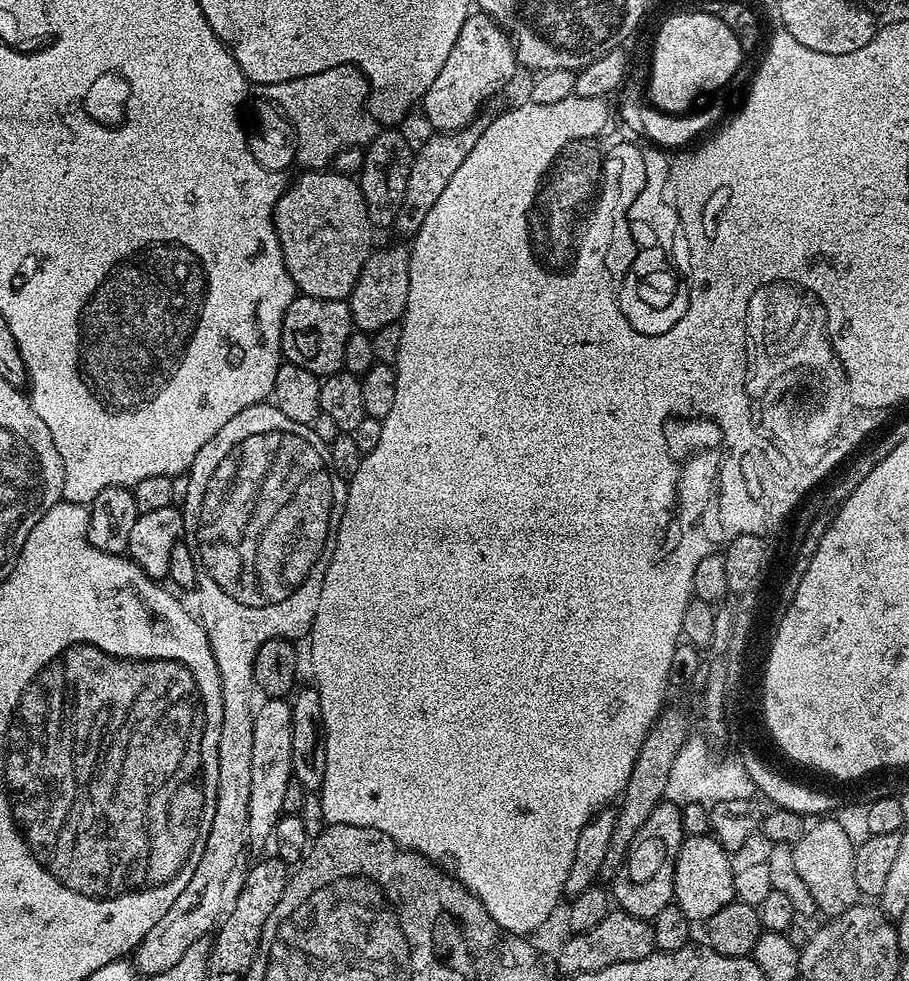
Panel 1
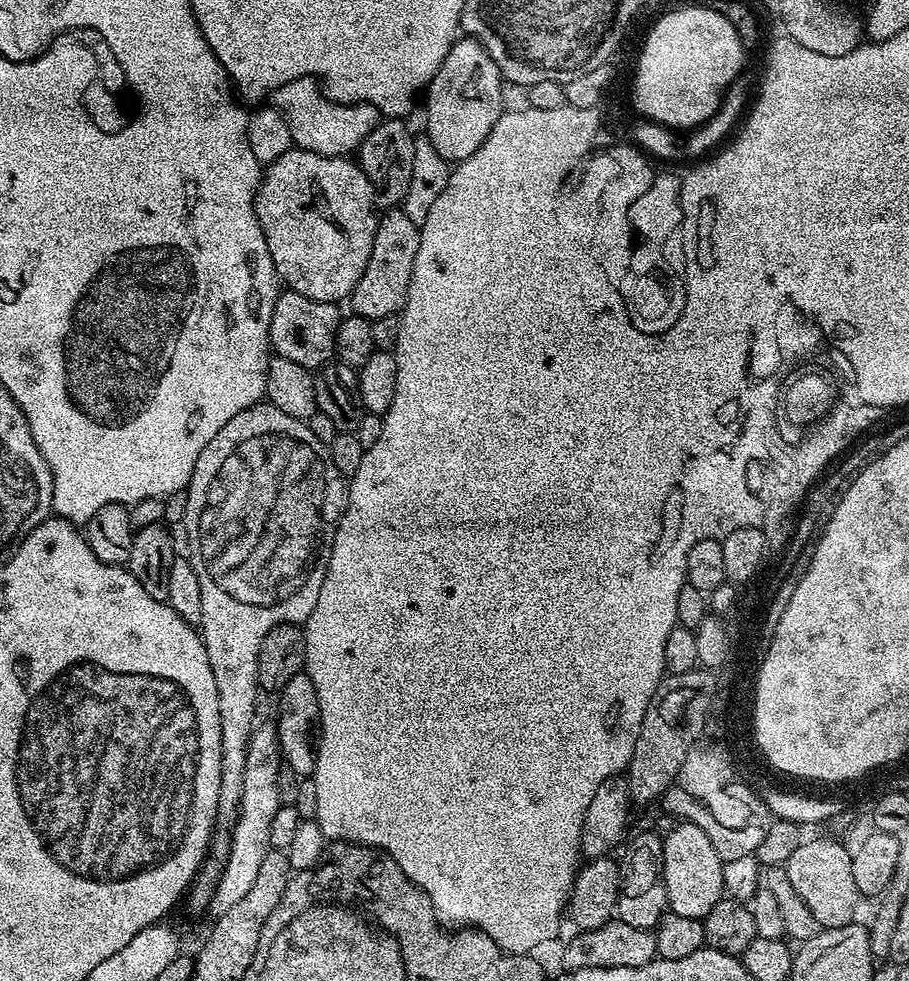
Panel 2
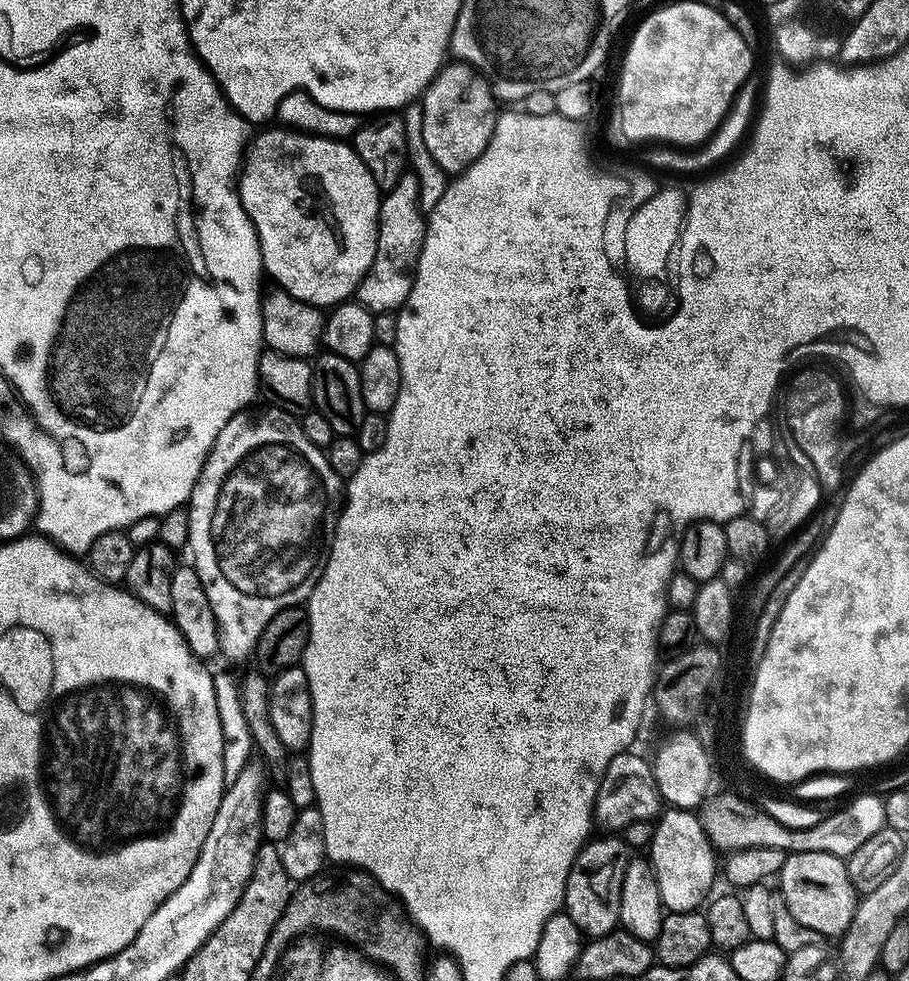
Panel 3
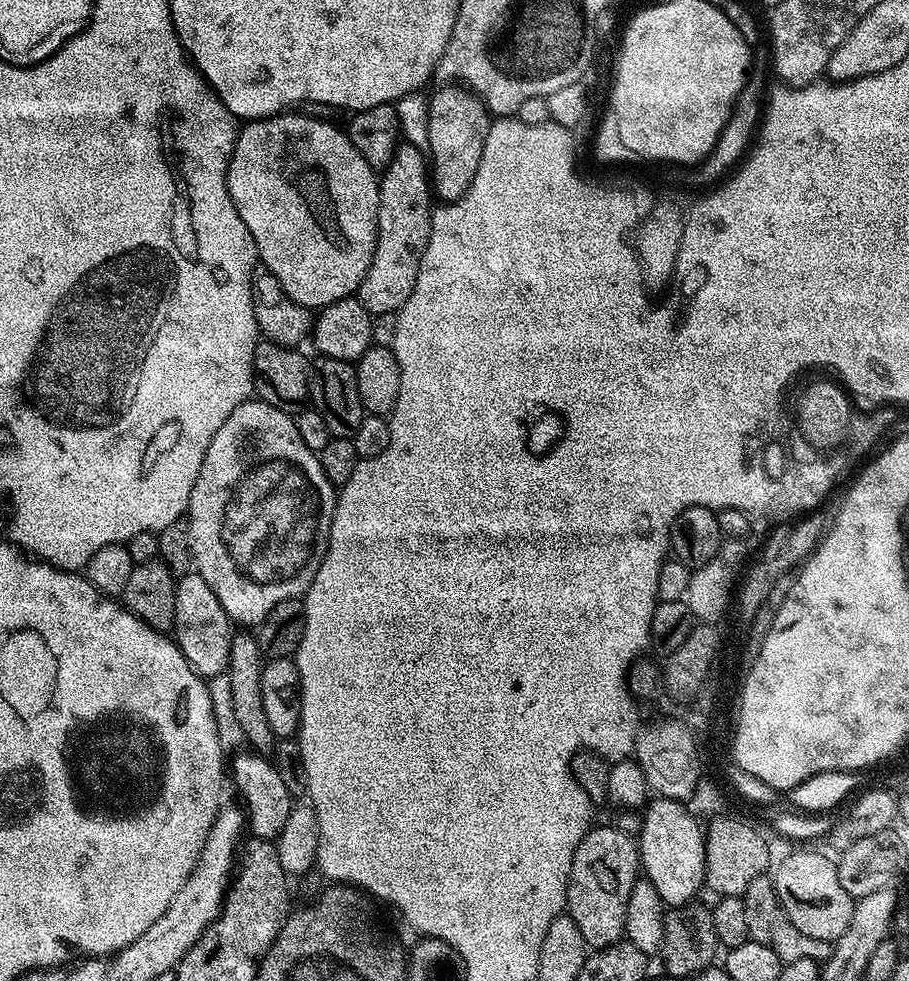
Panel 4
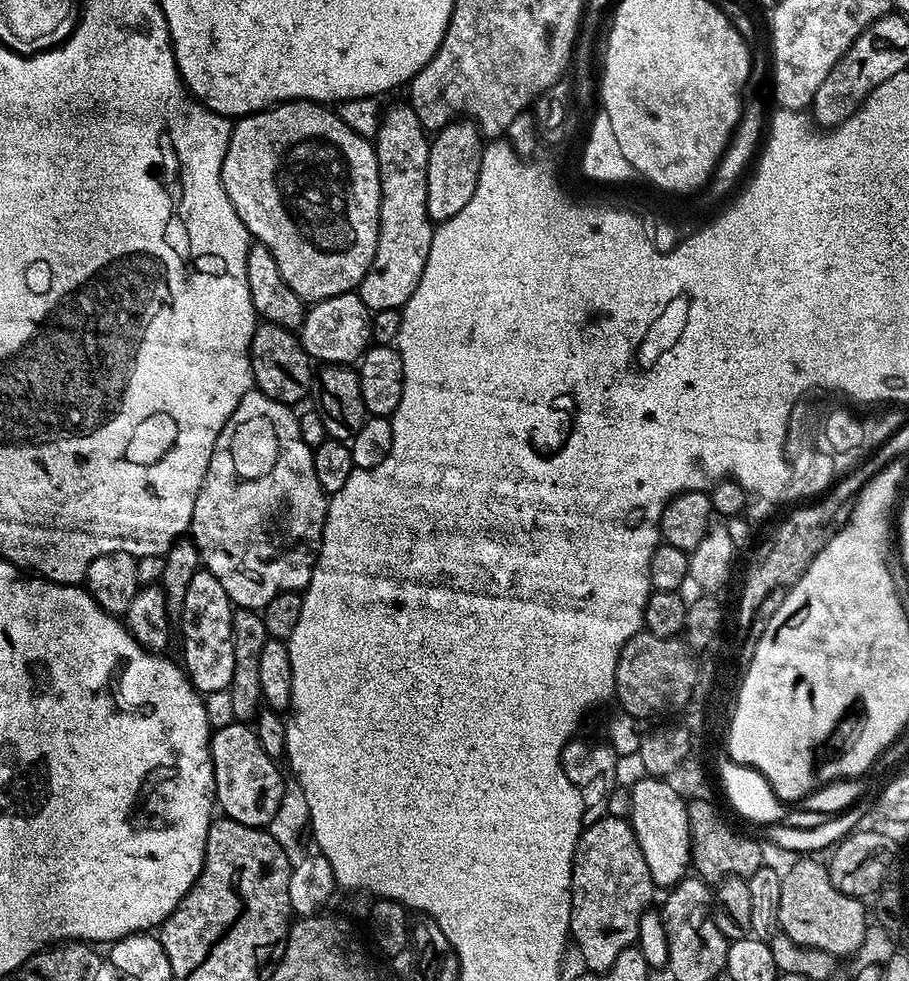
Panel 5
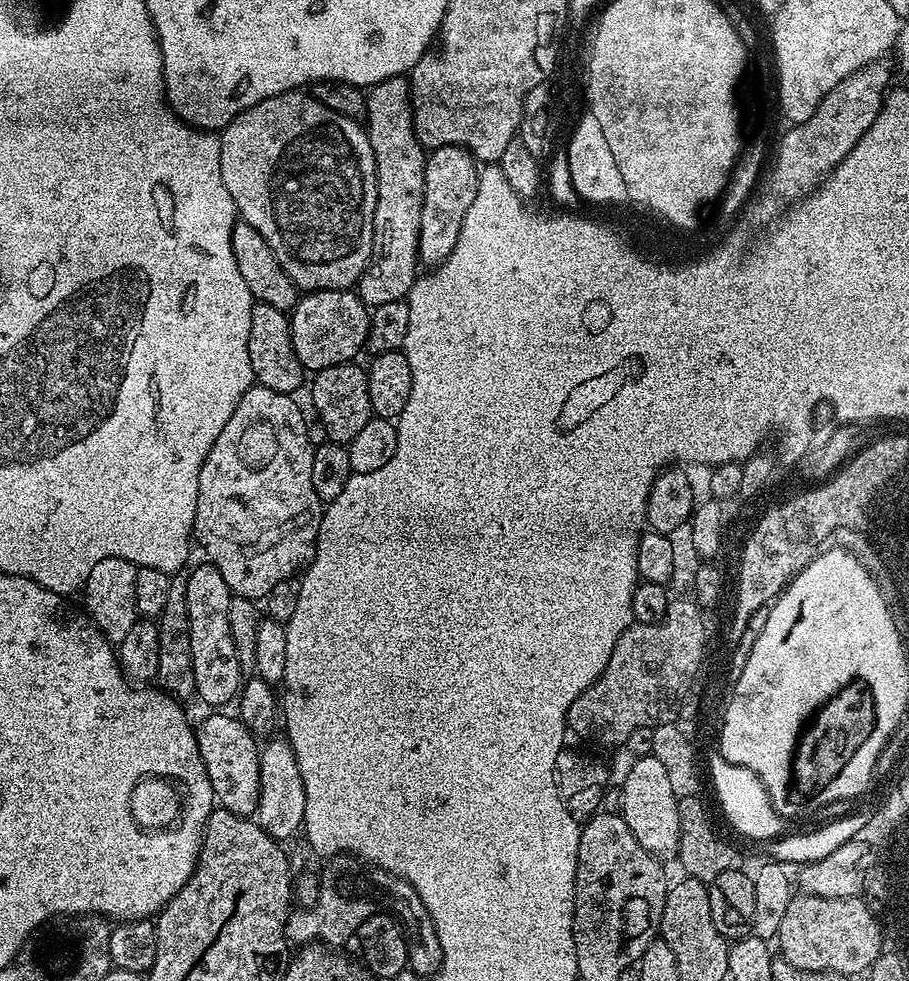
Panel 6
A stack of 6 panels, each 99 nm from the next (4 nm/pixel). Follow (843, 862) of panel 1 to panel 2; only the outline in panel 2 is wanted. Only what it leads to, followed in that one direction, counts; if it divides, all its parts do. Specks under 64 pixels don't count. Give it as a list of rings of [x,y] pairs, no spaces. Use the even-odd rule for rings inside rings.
[[[805,839],[794,854],[790,854],[787,862],[790,886],[794,886],[794,894],[806,902],[806,910],[818,918],[821,929],[837,928],[853,923],[857,919],[856,903],[862,900],[858,886],[854,886],[854,866],[851,851],[839,840]]]

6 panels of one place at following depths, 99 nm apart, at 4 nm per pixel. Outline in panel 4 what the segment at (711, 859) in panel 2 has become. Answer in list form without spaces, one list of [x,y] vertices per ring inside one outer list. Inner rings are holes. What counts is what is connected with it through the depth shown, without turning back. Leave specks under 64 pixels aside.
[[[653,799],[643,809],[642,815],[638,847],[643,875],[654,886],[654,890],[658,890],[665,905],[679,906],[689,903],[695,897],[692,895],[699,888],[705,887],[705,829],[699,824],[700,820],[679,800]]]

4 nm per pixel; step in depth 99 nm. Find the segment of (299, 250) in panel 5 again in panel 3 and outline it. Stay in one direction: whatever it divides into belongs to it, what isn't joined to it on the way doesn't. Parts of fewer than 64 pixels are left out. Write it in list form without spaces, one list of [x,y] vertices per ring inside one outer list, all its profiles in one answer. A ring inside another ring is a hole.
[[[265,127],[260,130],[265,132],[251,137],[238,177],[240,201],[258,234],[264,271],[270,280],[272,276],[271,283],[302,302],[328,310],[355,297],[356,287],[374,262],[382,190],[351,143],[275,127]]]

